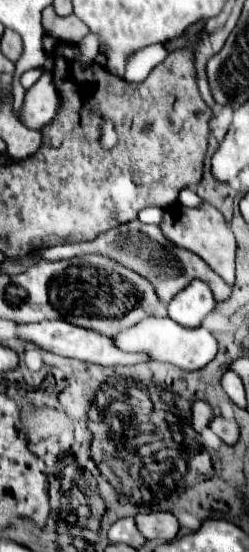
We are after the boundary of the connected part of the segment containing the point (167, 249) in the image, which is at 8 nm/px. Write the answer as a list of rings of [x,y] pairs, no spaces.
[[[139,220],[119,224],[119,226],[103,232],[103,234],[99,234],[91,242],[75,242],[75,244],[61,244],[61,246],[51,246],[51,248],[39,248],[39,250],[33,250],[31,254],[33,254],[33,258],[45,260],[45,262],[69,260],[73,256],[85,256],[85,254],[99,254],[99,256],[113,258],[121,266],[137,272],[147,282],[151,282],[157,298],[163,304],[169,304],[169,300],[179,290],[183,290],[183,286],[189,284],[193,278],[201,278],[201,280],[209,282],[213,292],[215,292],[217,302],[227,300],[231,296],[231,288],[225,284],[225,280],[217,272],[213,272],[209,266],[205,266],[203,258],[199,258],[191,250],[183,250],[181,246],[173,244],[169,238],[163,236],[163,232],[161,232],[161,228],[157,224],[143,224]]]

